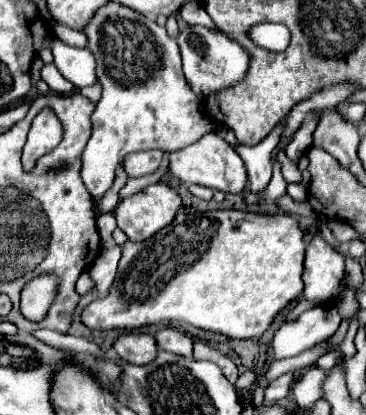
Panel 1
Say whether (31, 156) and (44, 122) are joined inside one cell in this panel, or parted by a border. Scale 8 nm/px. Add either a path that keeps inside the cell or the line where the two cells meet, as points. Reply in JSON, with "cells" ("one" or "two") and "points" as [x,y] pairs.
{"cells":"one","points":[[34,137]]}

